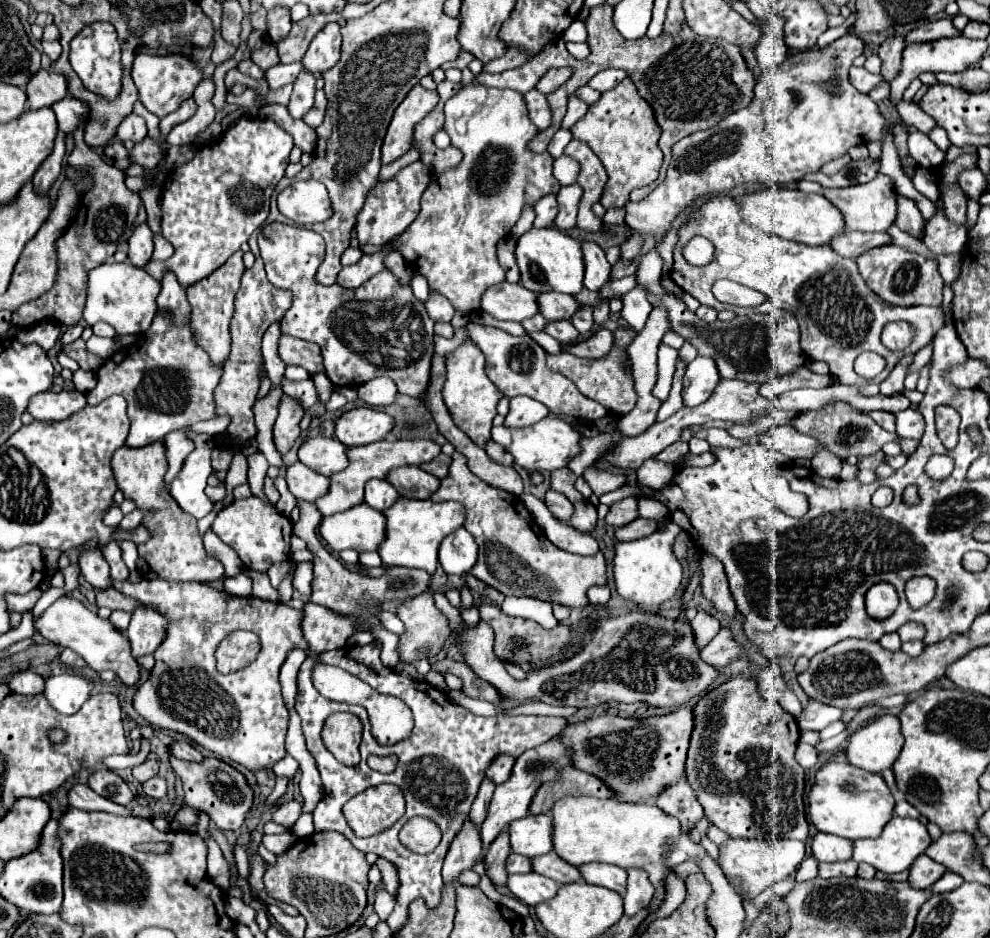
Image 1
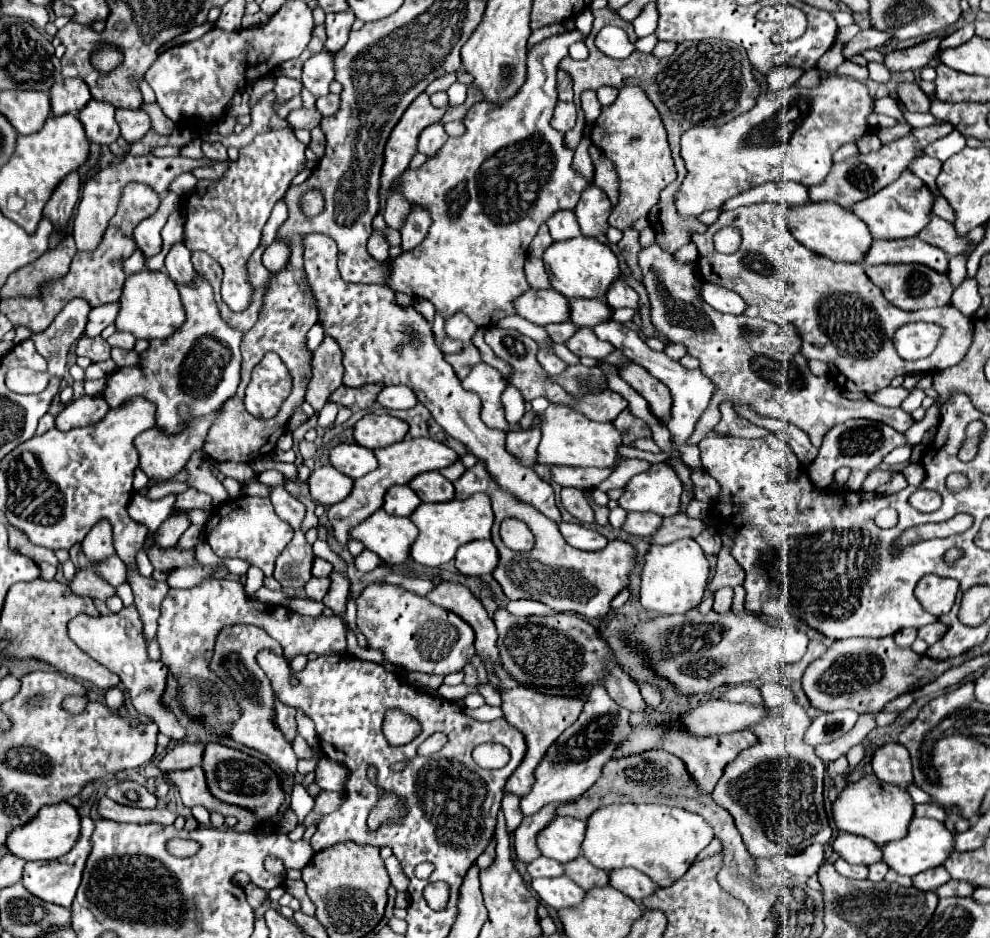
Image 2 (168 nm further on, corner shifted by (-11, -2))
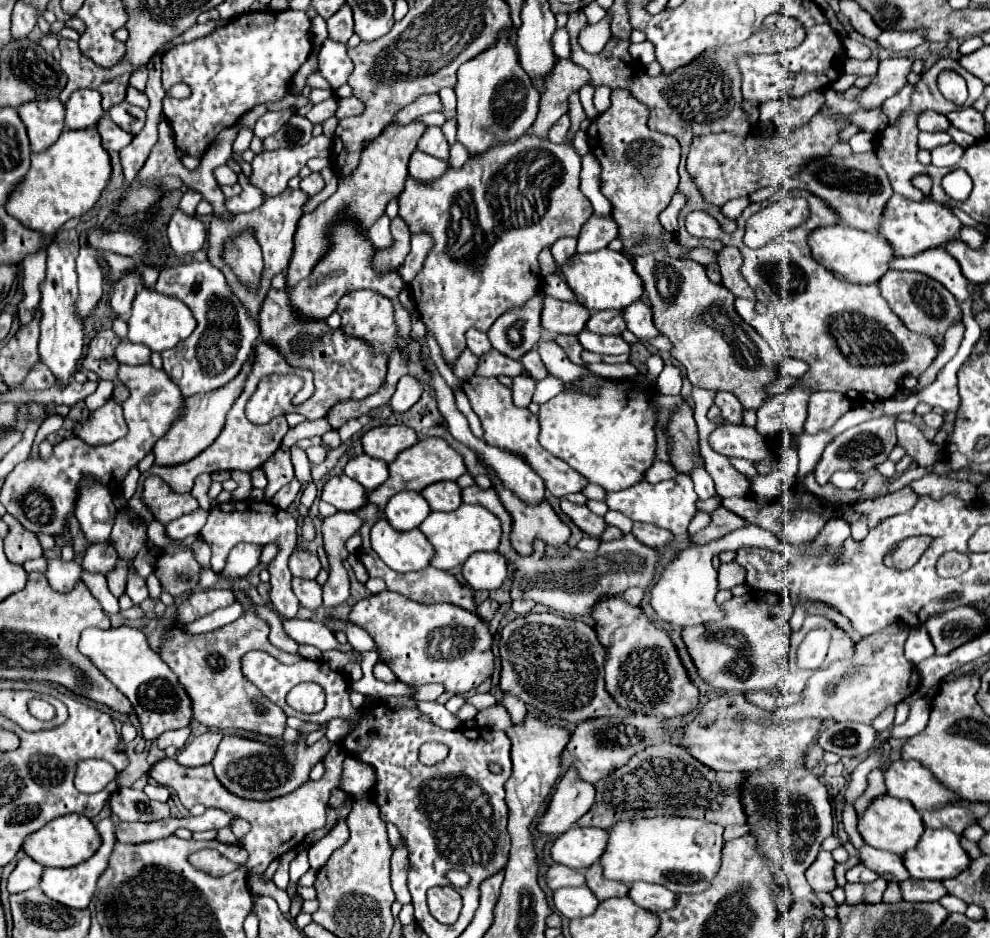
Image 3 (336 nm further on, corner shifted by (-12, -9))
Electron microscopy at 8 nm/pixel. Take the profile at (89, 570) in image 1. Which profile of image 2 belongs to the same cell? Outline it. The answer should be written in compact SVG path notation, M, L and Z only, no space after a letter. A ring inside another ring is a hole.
M101 519L93 527L95 529L91 529L87 533L81 547L83 547L83 553L87 555L87 559L95 563L95 561L101 561L103 557L113 555L115 549L113 549L113 527L111 527L111 523L107 519Z

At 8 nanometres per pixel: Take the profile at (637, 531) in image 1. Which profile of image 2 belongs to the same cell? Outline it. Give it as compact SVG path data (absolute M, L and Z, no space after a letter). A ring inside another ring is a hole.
M679 513L675 517L663 519L659 533L655 533L655 537L651 537L651 541L659 543L659 545L667 545L667 543L673 543L683 537L697 537L703 529L705 529L705 523L701 519L691 519L683 513Z

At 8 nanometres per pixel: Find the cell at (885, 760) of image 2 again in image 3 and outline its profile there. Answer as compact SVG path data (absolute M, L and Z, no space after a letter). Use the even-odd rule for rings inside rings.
M894 760L884 770L886 792L894 798L908 800L916 810L936 810L948 800L956 800L956 794L942 788L930 770L916 760Z

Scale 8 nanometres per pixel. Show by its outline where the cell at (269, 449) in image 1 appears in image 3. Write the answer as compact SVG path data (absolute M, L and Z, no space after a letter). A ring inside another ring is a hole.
M293 577L292 590L302 606L306 606L310 610L316 610L322 606L322 586L316 580L302 580Z

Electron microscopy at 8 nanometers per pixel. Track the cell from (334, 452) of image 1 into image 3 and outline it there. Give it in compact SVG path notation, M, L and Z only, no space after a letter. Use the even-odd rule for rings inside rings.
M360 454L360 456L354 456L348 460L348 464L344 466L344 474L350 476L352 480L360 482L370 492L372 488L378 488L388 478L388 466L386 466L386 462L382 462L378 458Z

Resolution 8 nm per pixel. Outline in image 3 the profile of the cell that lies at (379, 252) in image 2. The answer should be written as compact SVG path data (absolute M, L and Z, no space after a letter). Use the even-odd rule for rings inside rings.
M386 216L376 220L376 224L368 230L368 234L374 242L374 248L390 248L392 234L390 234L390 220Z

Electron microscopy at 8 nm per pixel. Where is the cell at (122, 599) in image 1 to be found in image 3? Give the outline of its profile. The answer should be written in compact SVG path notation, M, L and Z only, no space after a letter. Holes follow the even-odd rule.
M60 558L48 560L46 578L56 592L70 592L76 582L82 582L82 566L76 562L62 562Z

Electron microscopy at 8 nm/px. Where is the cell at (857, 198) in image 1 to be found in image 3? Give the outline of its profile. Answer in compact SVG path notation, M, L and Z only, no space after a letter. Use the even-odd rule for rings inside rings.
M894 194L884 206L878 234L892 244L894 256L914 256L922 250L942 246L944 242L956 238L960 226L962 226L960 220L950 210L946 210L942 204L936 204L934 200L928 200L928 196L924 200L914 202L914 200L904 200L904 196L900 194Z

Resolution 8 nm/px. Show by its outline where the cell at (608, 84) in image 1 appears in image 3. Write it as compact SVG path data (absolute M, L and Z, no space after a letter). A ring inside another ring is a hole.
M586 84L584 88L580 88L580 102L582 104L584 112L586 112L586 116L588 116L590 120L594 120L594 118L598 116L596 108L594 108L593 96L594 96L594 88L592 88L590 84Z

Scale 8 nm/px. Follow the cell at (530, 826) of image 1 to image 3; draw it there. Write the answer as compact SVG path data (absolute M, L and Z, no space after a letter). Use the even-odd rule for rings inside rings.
M572 826L552 844L550 856L554 862L560 862L568 868L584 870L590 864L598 862L606 848L606 840L608 840L606 830Z

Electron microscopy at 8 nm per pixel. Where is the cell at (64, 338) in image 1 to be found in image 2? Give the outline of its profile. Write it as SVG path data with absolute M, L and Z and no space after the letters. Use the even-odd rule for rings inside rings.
M105 303L99 307L93 307L93 311L89 313L89 323L87 323L87 335L95 337L99 335L107 325L111 325L115 321L119 313L119 303Z

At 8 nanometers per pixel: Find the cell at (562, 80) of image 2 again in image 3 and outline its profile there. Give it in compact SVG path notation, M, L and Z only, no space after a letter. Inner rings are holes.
M558 60L556 68L546 80L546 92L540 98L540 112L530 128L532 134L546 136L548 128L568 112L568 96L588 82L588 72L572 60Z

